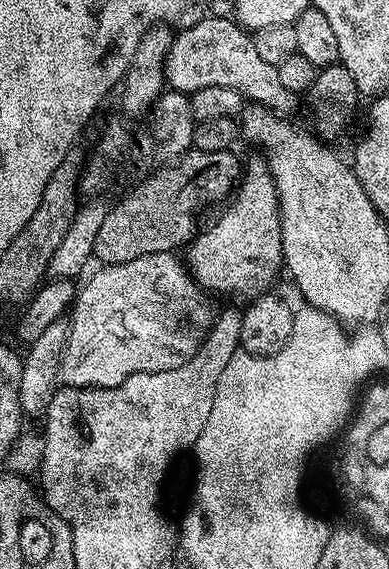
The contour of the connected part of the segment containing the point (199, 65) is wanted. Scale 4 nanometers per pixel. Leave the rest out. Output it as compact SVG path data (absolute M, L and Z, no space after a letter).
M204 17L192 27L176 34L164 62L166 86L172 91L194 93L208 85L225 85L237 89L254 104L268 107L276 113L291 113L295 107L296 92L281 85L277 66L260 56L254 38L235 22L234 18L217 19Z

